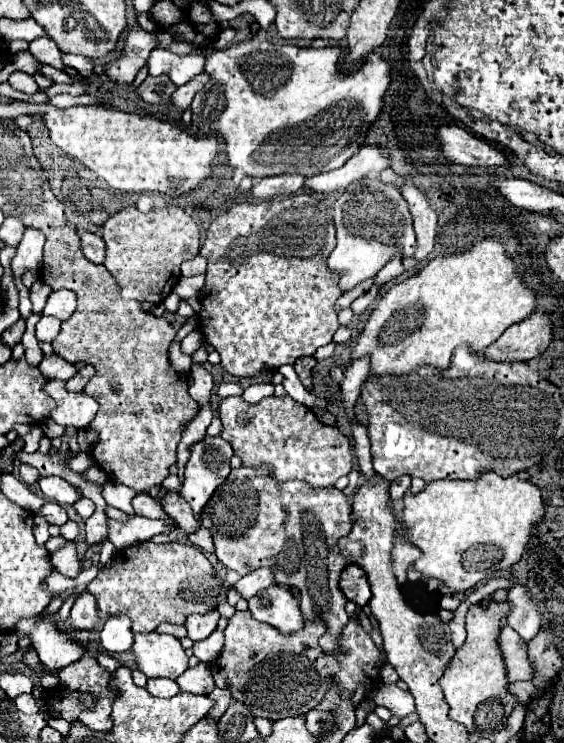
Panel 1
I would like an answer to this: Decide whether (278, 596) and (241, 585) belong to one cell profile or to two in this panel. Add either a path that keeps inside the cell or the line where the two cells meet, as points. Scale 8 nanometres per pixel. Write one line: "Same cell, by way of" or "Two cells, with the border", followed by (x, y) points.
Two cells, with the border (248, 601), (252, 596), (256, 596), (258, 592), (261, 592), (262, 590), (265, 590), (266, 588), (269, 588), (270, 586), (276, 584)

